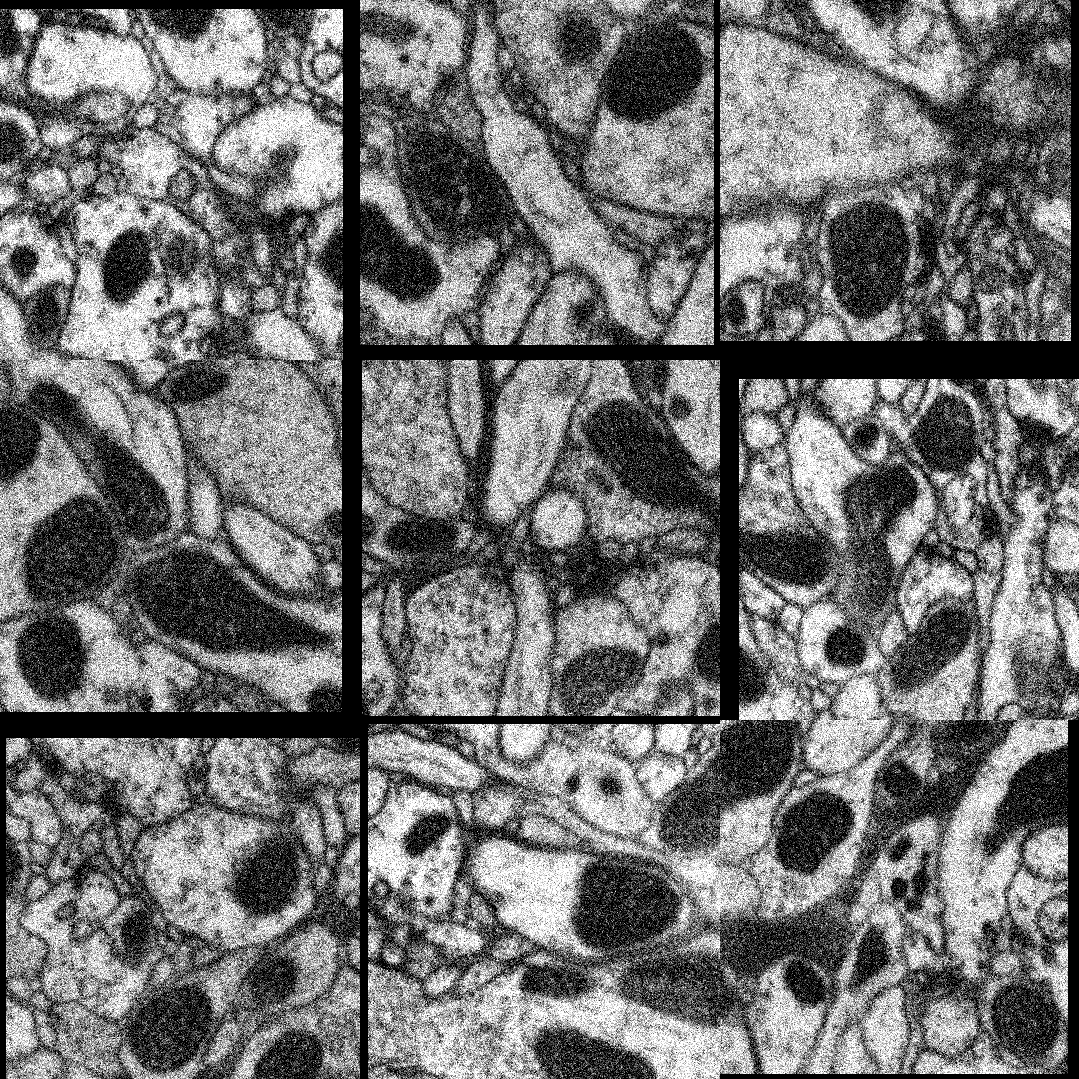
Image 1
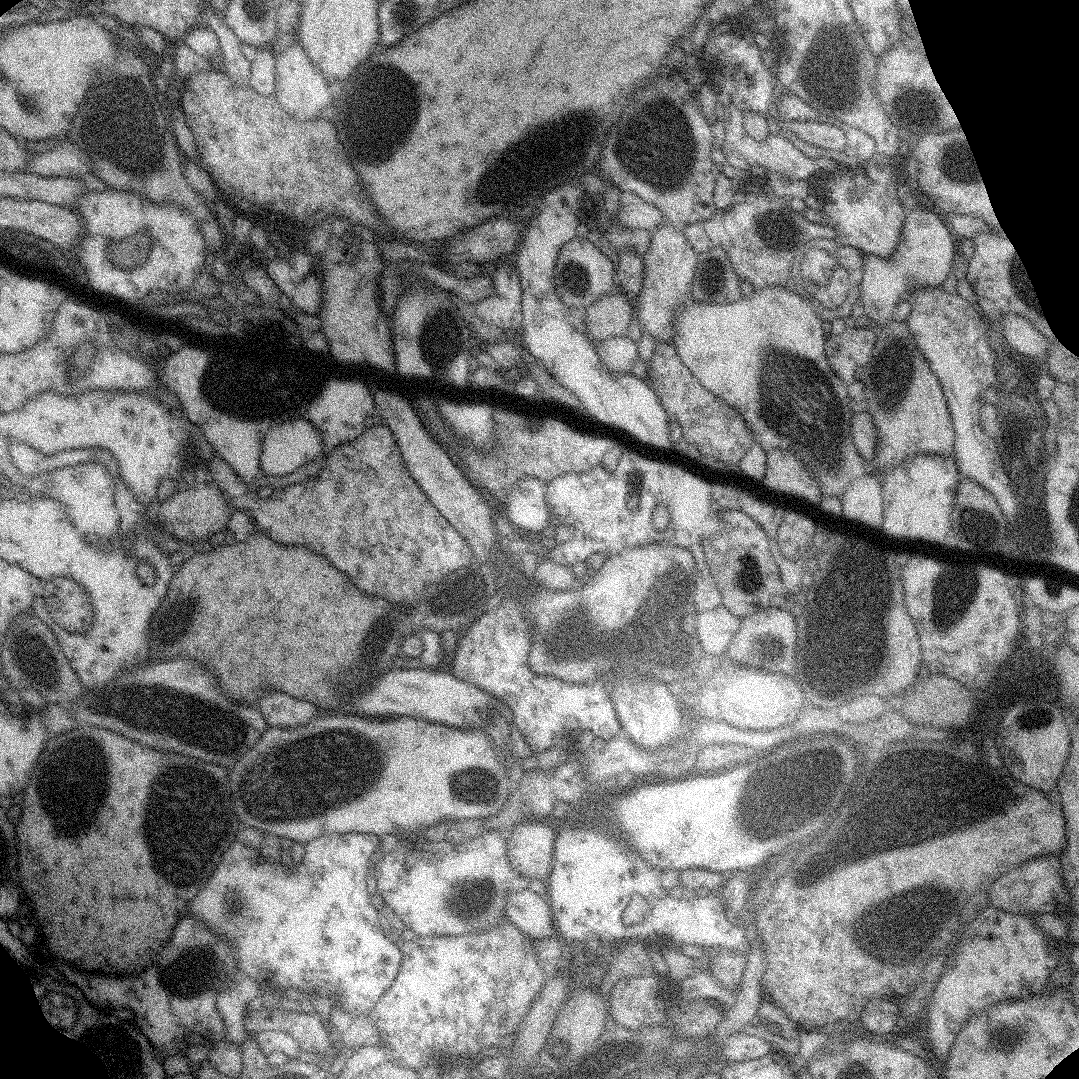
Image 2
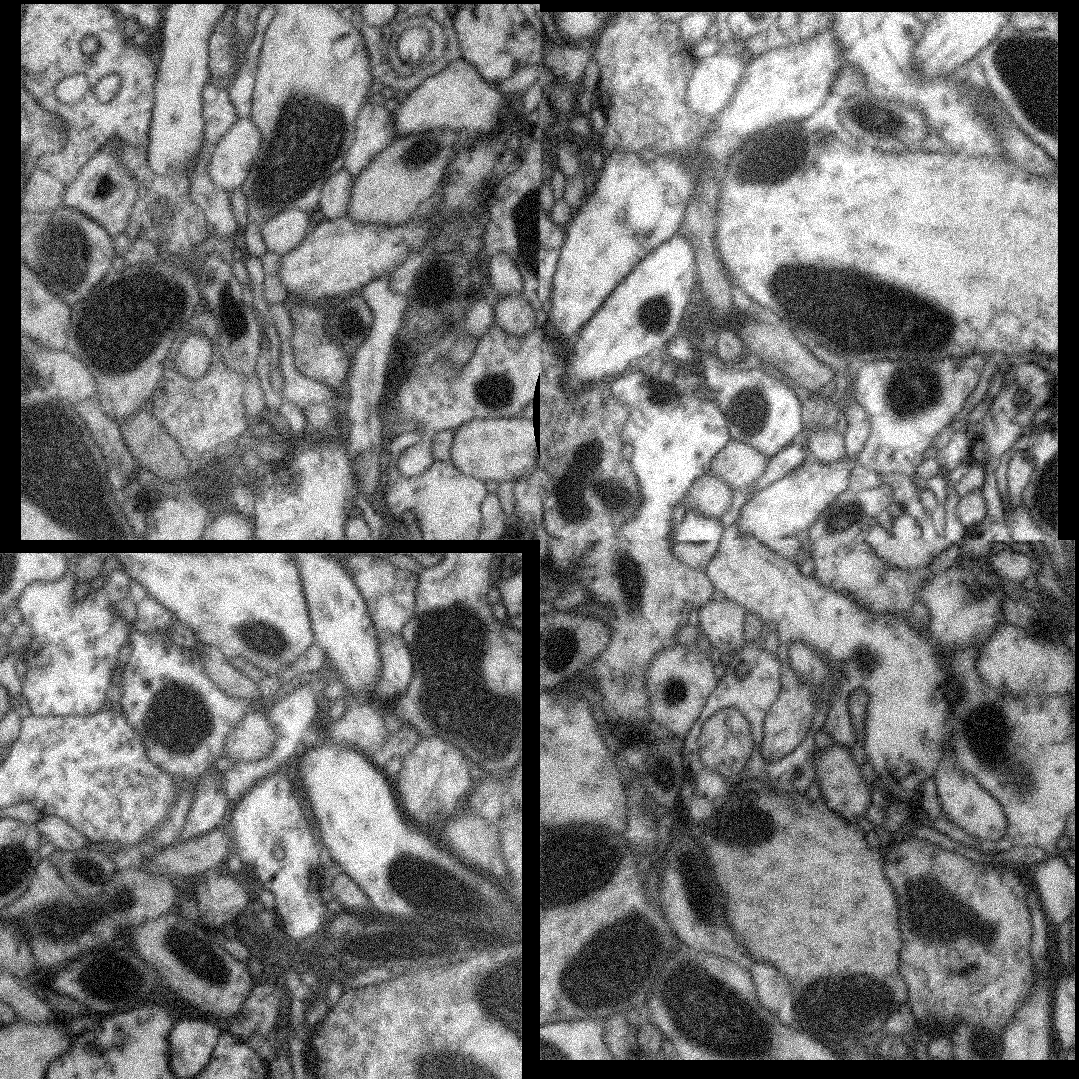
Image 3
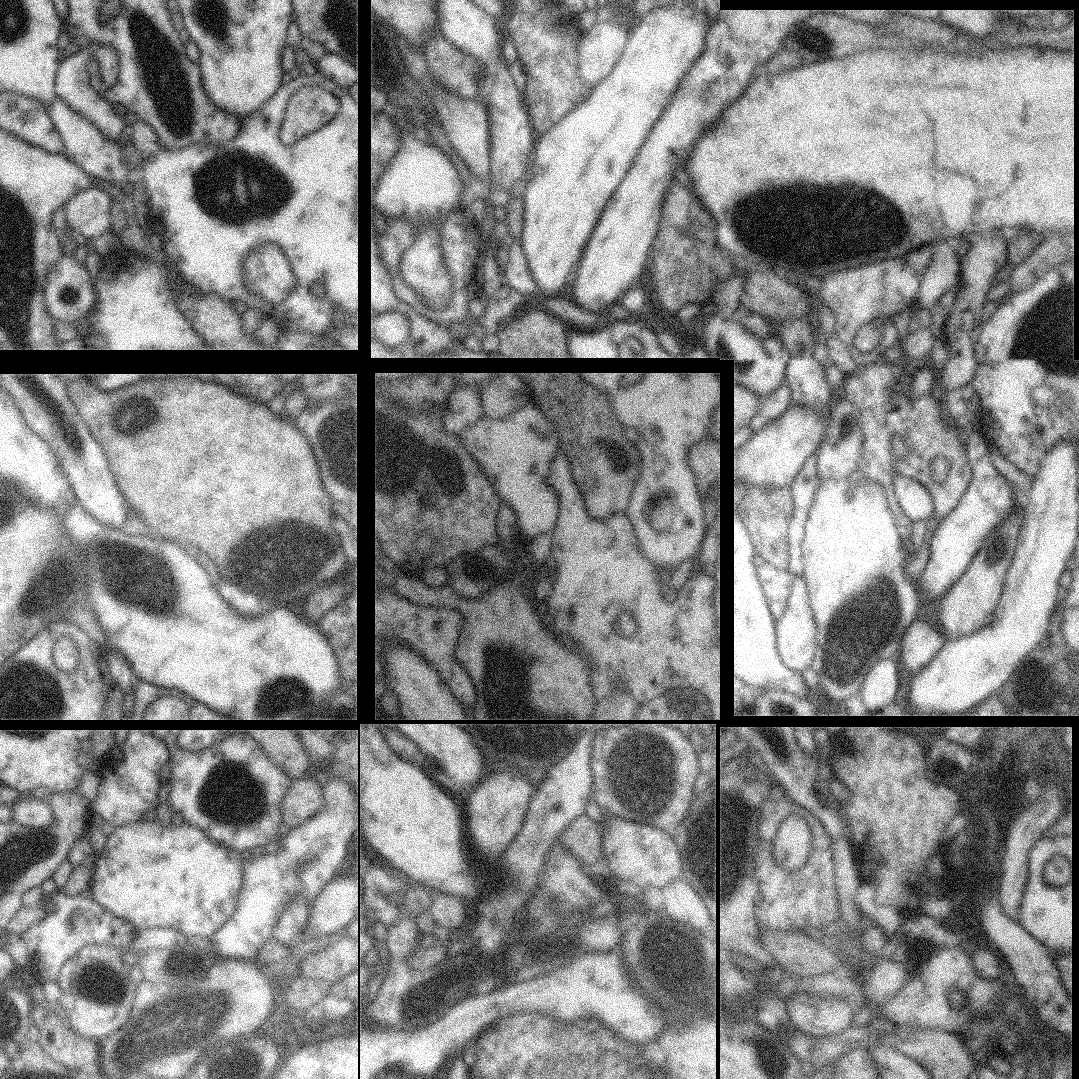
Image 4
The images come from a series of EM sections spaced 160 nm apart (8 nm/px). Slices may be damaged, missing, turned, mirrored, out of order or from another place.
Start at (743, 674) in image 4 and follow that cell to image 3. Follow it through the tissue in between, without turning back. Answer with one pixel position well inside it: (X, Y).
(175, 132)

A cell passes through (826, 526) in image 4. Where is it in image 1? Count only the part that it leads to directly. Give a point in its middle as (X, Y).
(874, 516)

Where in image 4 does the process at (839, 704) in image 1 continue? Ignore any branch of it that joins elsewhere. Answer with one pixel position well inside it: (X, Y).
(880, 686)

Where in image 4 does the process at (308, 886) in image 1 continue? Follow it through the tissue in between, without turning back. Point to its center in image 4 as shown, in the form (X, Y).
(148, 876)

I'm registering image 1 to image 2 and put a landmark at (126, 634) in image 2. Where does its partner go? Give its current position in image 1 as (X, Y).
(124, 370)

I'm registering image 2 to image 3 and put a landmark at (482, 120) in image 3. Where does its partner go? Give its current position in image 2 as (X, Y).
(915, 267)

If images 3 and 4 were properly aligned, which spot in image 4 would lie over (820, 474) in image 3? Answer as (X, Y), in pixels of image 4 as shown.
(825, 382)

